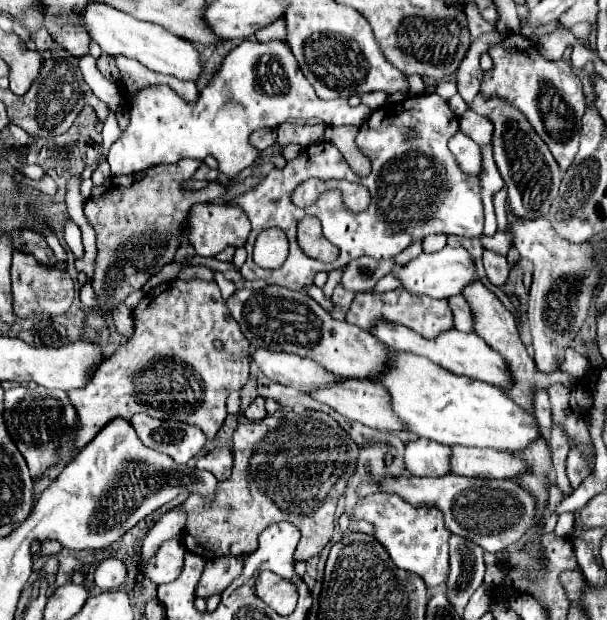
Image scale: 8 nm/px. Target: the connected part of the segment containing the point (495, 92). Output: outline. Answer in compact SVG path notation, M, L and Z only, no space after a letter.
M519 34L503 36L503 42L499 46L489 48L489 54L493 58L493 68L483 74L479 94L483 94L483 98L499 96L511 106L515 106L519 112L523 112L535 132L549 146L551 154L557 158L561 170L567 170L579 146L579 136L571 134L579 134L581 118L585 114L585 96L581 80L575 76L569 64L565 64L563 60L545 60L537 52L537 48L531 46L531 40Z

